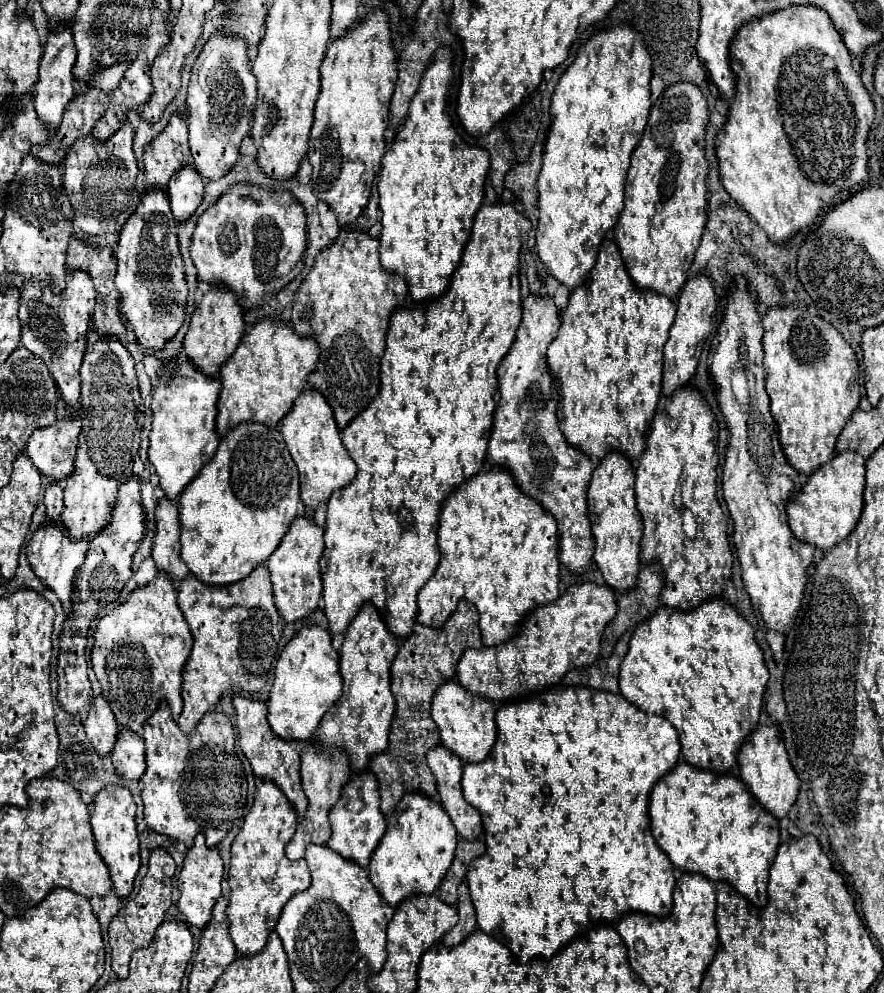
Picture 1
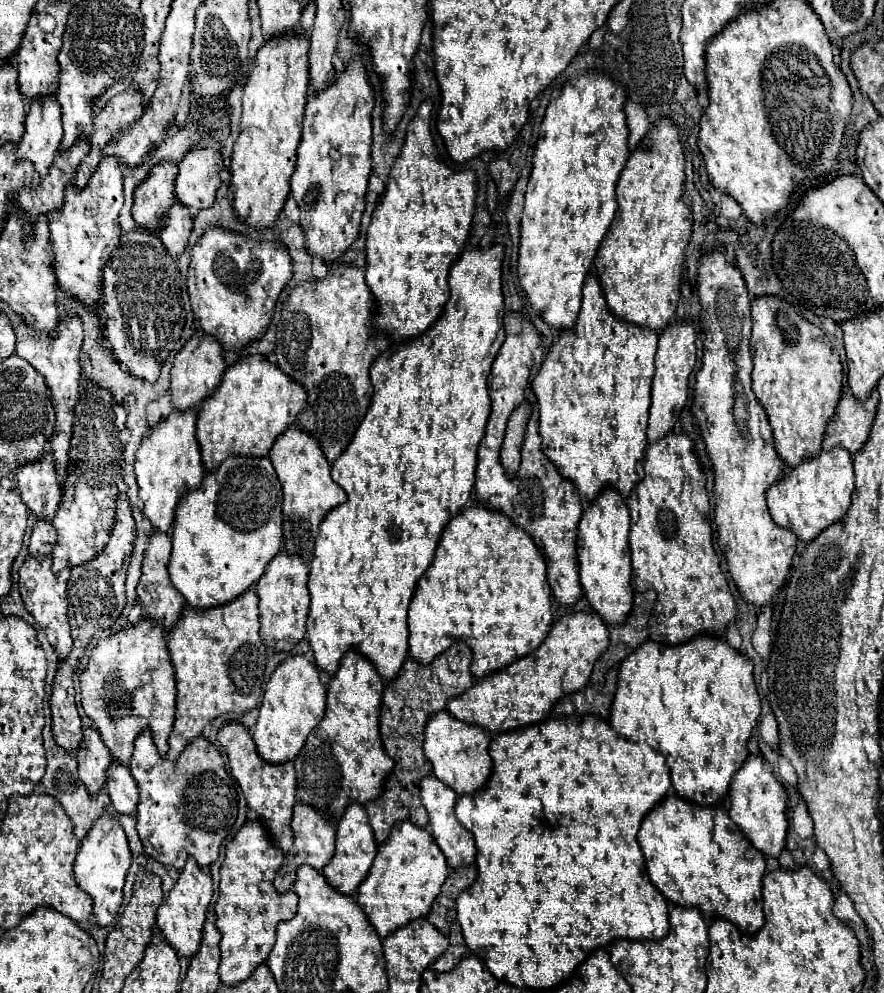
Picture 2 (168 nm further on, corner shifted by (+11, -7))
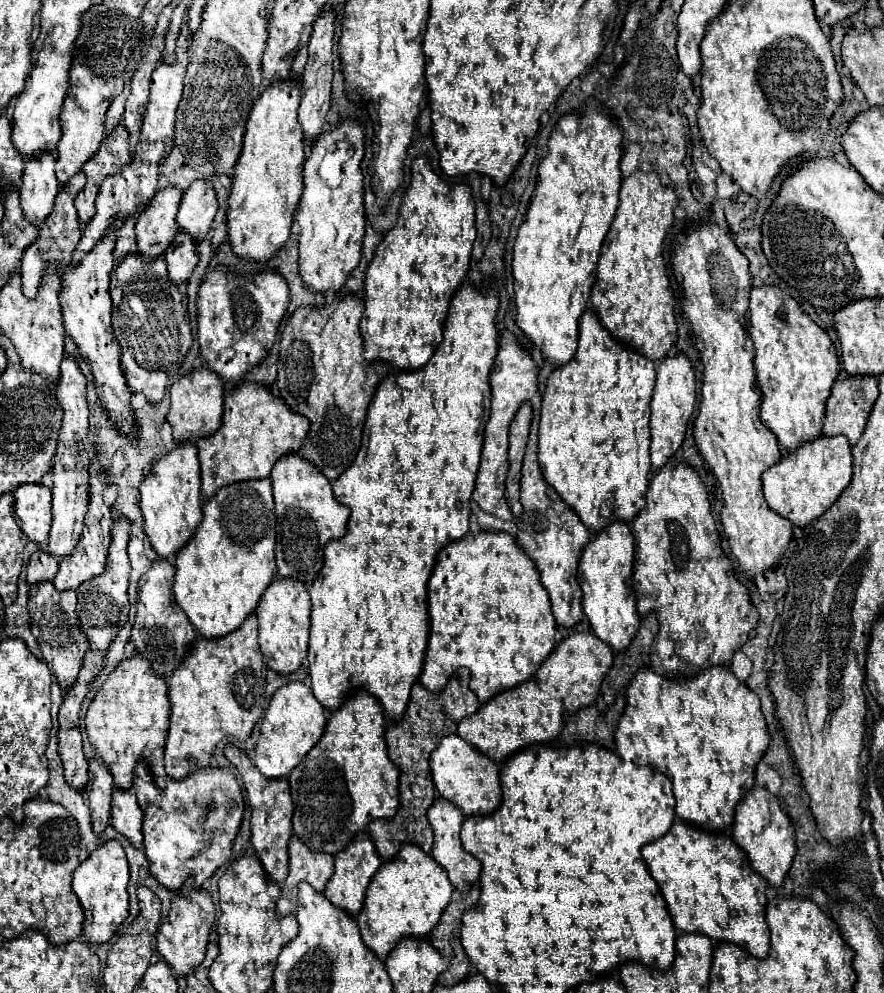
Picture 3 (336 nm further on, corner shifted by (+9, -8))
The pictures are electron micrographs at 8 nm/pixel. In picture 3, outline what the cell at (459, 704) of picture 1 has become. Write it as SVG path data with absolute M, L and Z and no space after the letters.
M448 735L440 741L438 749L430 755L432 781L442 799L456 805L466 817L472 815L490 815L500 805L500 767L486 759L486 755L478 755L470 743L460 739L458 735Z

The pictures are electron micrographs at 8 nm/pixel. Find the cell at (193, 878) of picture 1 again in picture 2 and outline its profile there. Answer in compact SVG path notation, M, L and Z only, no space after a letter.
M190 856L186 866L180 870L180 876L170 890L166 902L158 908L158 926L164 932L164 938L172 944L174 950L178 950L180 956L194 956L200 938L202 938L202 924L206 920L208 904L212 900L212 878L202 872L202 868L196 864L196 860Z

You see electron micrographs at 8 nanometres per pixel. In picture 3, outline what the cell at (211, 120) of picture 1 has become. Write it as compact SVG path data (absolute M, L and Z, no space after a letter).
M194 181L190 189L182 195L178 211L178 227L188 233L196 243L200 243L212 227L214 215L218 211L216 193L210 181Z

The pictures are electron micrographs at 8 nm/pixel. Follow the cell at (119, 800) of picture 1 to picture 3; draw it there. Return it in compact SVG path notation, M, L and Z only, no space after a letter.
M106 841L74 871L72 889L84 909L84 935L88 943L106 943L128 917L128 861L118 841Z

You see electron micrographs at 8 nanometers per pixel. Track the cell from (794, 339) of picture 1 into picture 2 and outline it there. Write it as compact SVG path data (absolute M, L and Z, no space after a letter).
M776 296L752 302L752 388L774 432L774 448L788 468L822 450L828 418L842 396L842 362L826 334Z

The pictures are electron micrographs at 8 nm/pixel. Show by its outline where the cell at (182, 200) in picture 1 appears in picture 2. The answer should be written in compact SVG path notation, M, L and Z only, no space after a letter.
M176 202L160 222L160 238L172 258L176 258L186 248L190 230L192 230L192 214L188 206Z

